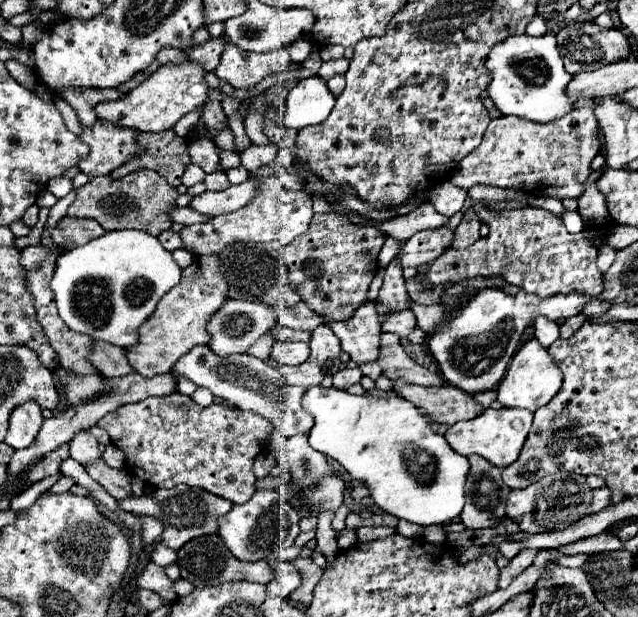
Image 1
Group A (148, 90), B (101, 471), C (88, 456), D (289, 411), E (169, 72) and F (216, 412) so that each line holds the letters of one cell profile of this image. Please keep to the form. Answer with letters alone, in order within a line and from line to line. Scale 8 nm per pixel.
A E
B
C
D
F

